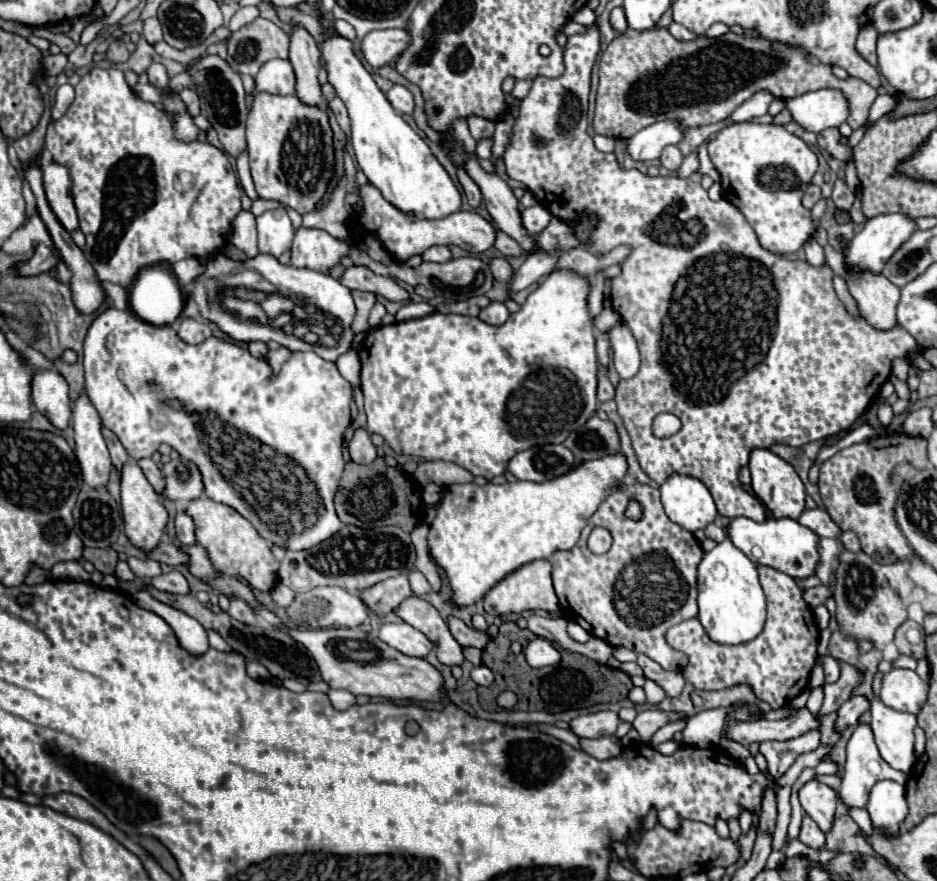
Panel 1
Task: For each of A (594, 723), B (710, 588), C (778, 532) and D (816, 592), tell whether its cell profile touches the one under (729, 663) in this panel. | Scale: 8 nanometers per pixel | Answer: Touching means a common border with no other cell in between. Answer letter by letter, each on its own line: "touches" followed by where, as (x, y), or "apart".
A: apart
B: touches (745, 641)
C: touches (777, 570)
D: touches (805, 601)

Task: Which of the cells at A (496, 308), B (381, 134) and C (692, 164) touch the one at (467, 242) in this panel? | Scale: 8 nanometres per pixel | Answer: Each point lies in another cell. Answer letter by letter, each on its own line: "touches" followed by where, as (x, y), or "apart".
A: apart
B: touches (409, 213)
C: apart

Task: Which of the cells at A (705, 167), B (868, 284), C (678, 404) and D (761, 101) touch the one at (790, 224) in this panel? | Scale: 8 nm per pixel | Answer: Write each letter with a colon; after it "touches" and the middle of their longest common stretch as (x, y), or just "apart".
A: touches (712, 161)
B: apart
C: touches (754, 230)
D: touches (739, 122)

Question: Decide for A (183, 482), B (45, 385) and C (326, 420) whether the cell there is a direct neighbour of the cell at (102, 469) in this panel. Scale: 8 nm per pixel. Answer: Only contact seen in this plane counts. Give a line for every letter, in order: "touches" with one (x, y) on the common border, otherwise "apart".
A: apart
B: touches (71, 413)
C: touches (94, 407)

